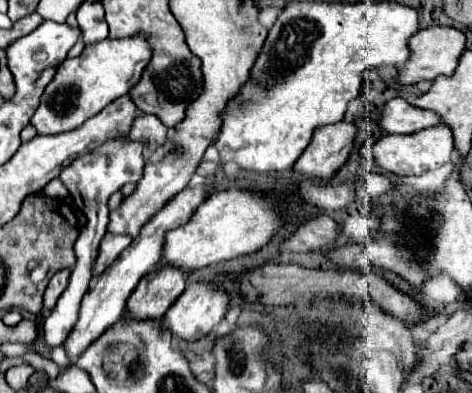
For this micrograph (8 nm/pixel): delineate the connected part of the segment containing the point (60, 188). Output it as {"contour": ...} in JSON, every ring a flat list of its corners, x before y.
{"contour":[[56,180,54,184,46,184,43,193,50,198,66,198,68,196,66,186,60,180]]}

